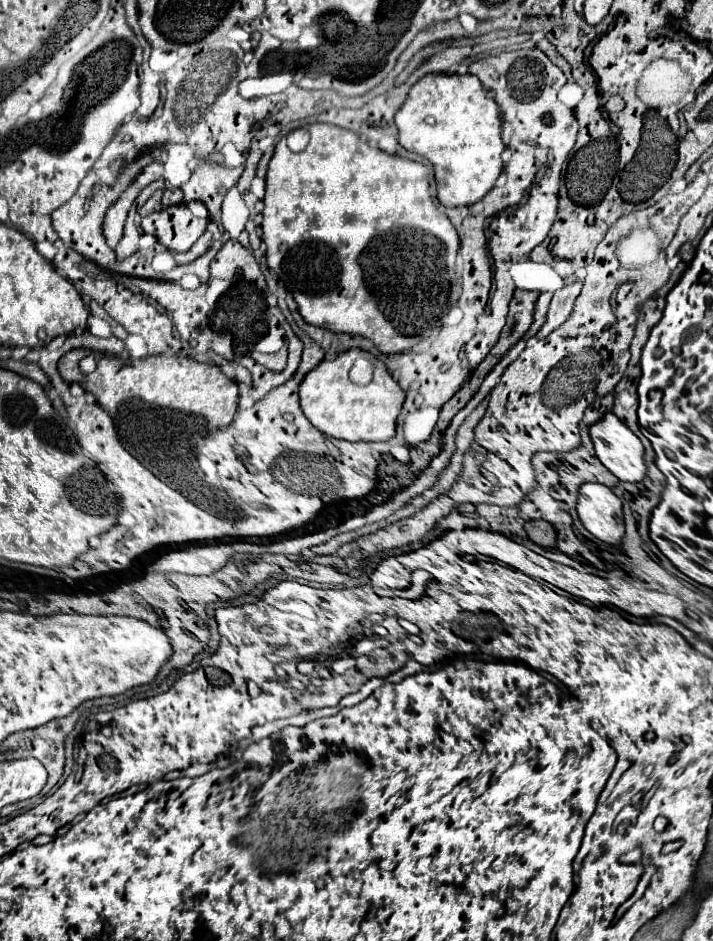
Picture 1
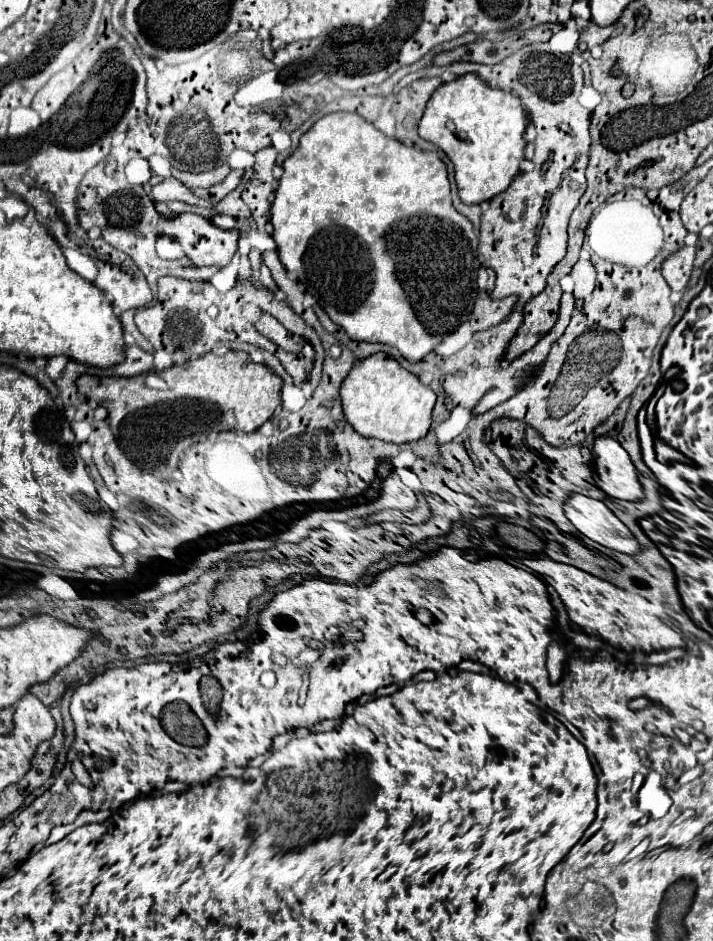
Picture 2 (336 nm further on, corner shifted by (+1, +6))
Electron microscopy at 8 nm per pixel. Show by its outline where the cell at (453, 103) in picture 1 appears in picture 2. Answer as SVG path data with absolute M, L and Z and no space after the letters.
M466 73L450 83L442 83L428 101L428 107L420 119L418 135L436 147L440 147L446 157L454 163L454 175L458 185L458 195L464 203L482 203L490 201L494 195L502 193L512 177L520 171L520 161L524 159L526 141L522 139L526 129L526 111L520 105L520 99L508 91L494 89L486 85L476 73Z

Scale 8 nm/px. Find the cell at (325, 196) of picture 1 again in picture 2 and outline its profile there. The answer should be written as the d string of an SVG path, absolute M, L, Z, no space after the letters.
M330 113L318 119L312 129L308 129L300 137L298 149L282 163L282 177L278 179L278 189L274 193L272 203L272 225L274 233L272 239L276 241L280 261L284 263L286 271L294 271L298 275L298 281L306 285L308 293L324 307L328 317L344 327L350 339L354 341L368 341L368 343L388 343L396 347L410 363L420 361L424 355L428 355L442 339L444 335L452 333L454 329L464 323L472 311L474 299L478 295L476 283L476 269L478 269L478 237L472 231L472 223L460 215L450 201L450 183L448 183L448 171L438 153L434 151L418 151L414 147L406 147L404 143L386 137L382 131L378 131L372 123L368 123L364 117L356 113Z

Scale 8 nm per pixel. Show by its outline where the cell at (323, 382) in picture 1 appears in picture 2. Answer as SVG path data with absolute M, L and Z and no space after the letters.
M374 353L356 363L344 377L340 399L346 421L362 437L374 437L386 443L408 443L428 433L436 393L422 385L416 375L400 367L390 355Z

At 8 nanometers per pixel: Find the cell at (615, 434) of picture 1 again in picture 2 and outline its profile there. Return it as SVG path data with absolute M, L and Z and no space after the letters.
M600 435L592 447L592 473L596 487L606 495L624 501L640 501L642 485L638 483L636 467L624 447L608 435Z

